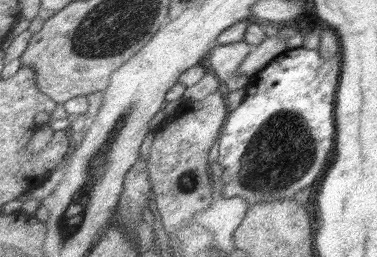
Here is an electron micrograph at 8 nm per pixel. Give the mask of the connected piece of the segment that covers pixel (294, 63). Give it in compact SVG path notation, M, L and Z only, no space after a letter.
M291 48L287 52L281 52L281 56L273 58L271 64L267 64L263 70L259 70L255 76L251 76L251 82L249 86L245 88L245 98L243 102L229 112L223 128L221 128L221 134L219 134L219 166L223 170L221 174L221 196L223 198L235 198L239 196L241 200L245 200L245 204L253 206L253 204L273 204L273 202L279 202L279 200L293 200L293 196L299 192L299 190L305 190L309 188L315 178L325 170L327 166L327 160L329 156L333 154L333 148L335 148L335 132L337 132L337 124L335 124L335 96L337 96L337 88L339 88L339 74L341 74L341 56L335 54L335 56L321 56L319 50L307 50L307 48Z

